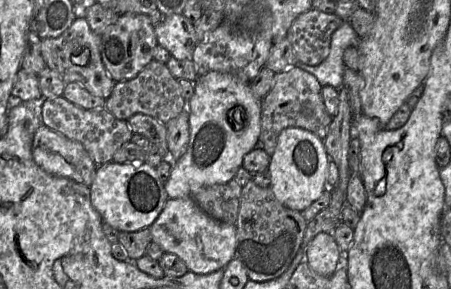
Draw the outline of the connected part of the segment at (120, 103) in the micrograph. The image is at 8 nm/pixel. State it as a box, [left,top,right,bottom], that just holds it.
[105,59,187,124]

